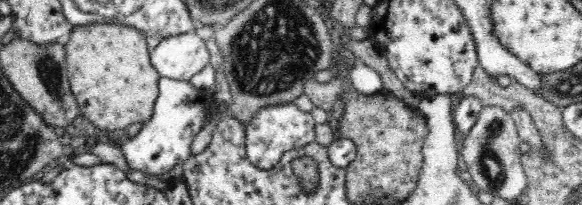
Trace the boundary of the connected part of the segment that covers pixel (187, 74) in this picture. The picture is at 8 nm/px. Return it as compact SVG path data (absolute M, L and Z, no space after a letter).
M195 32L169 36L150 49L149 54L161 77L185 82L210 64L206 41Z

